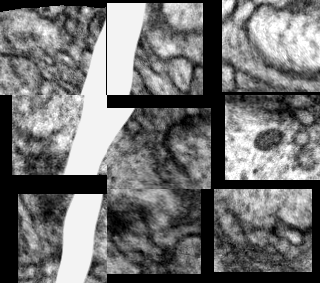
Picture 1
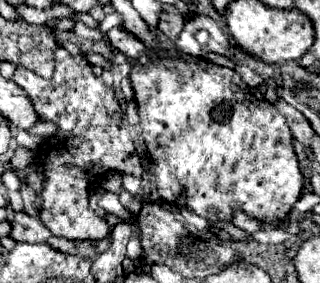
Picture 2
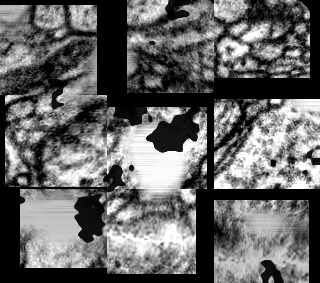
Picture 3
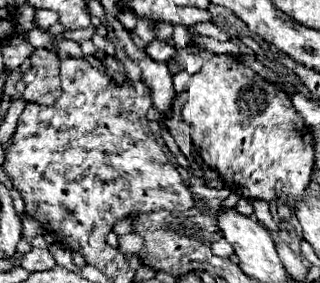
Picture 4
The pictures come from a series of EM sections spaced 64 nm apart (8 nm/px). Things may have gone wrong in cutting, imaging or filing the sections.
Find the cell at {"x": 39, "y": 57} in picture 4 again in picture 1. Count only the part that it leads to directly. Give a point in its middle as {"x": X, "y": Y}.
{"x": 12, "y": 83}

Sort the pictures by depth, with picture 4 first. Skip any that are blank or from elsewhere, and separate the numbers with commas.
4, 3, 1, 2

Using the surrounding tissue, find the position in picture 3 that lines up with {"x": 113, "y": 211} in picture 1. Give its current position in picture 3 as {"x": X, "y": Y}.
{"x": 236, "y": 230}

